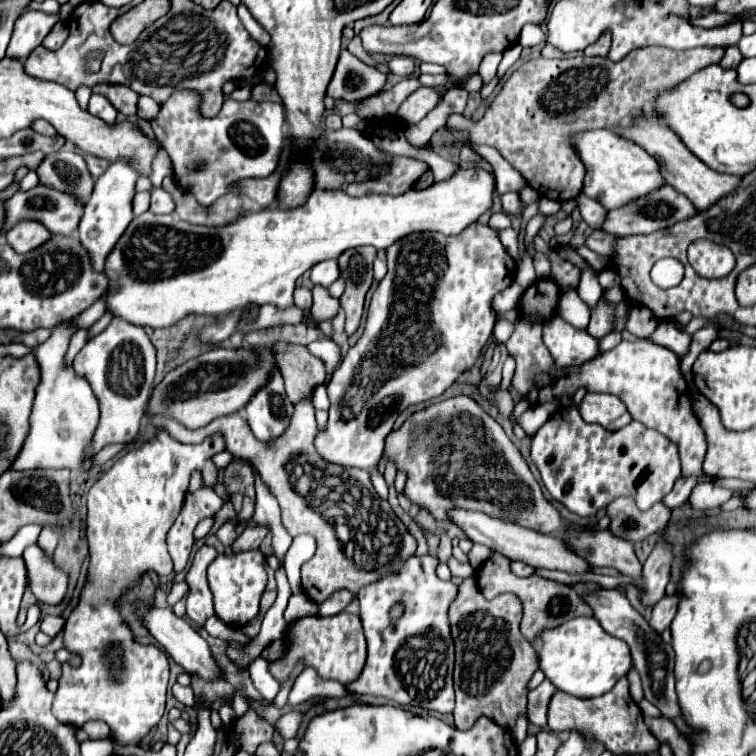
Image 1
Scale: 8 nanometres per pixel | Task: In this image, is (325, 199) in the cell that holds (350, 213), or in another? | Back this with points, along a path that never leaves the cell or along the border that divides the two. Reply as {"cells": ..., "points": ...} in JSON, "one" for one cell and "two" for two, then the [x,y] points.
{"cells":"one","points":[[338,211]]}

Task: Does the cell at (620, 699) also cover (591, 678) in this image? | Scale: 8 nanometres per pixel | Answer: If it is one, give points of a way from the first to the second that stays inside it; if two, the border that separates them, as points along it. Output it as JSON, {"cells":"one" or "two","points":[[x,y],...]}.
{"cells":"two","points":[[557,690],[574,697],[589,699],[600,697],[600,695],[611,691],[618,682],[618,679],[626,679]]}

